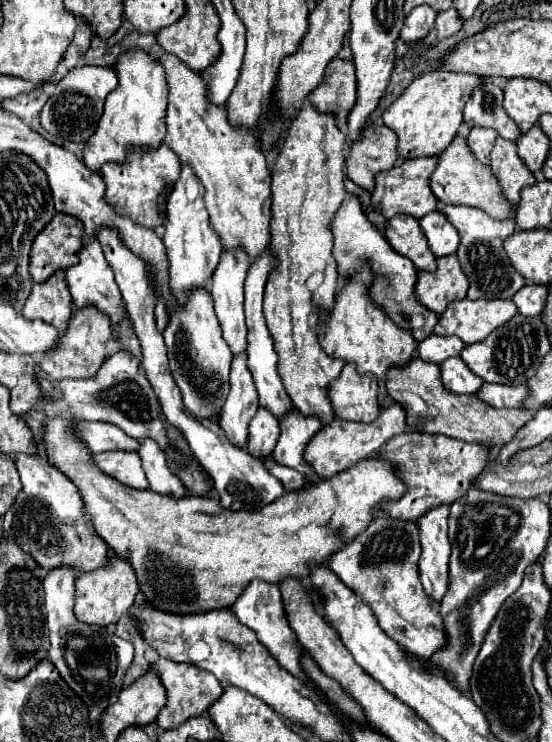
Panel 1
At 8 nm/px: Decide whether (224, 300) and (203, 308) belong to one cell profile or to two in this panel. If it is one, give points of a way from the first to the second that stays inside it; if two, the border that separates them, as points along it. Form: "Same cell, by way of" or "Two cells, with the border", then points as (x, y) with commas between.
Two cells, with the border (210, 289), (214, 300), (214, 311), (221, 323), (223, 338), (230, 346), (230, 351), (234, 355)

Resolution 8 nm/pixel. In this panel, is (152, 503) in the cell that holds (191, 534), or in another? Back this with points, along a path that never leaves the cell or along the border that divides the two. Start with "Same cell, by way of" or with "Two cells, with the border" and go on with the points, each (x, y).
Same cell, by way of (171, 519)

